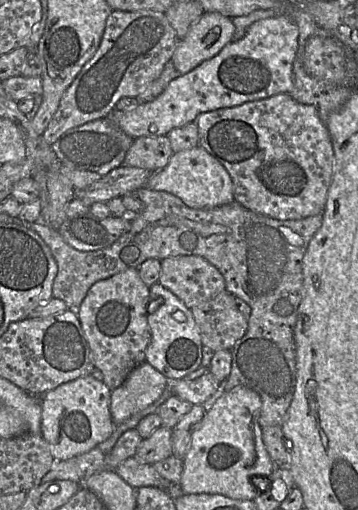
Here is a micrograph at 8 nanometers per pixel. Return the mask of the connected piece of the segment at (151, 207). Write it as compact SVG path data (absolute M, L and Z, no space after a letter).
M142 187L136 196L144 203L144 209L134 213L126 209L123 218L130 220L130 228L111 245L94 251L80 251L67 244L58 231L43 221L26 224L35 231L50 248L57 263L57 274L53 281L52 297L66 303L69 309L76 310L85 298L89 288L97 281L109 278L129 268L138 268L149 258L162 260L179 255L198 255L214 265L225 280L225 290L245 301L251 308L248 326L242 338L231 348L231 369L221 387L202 406L207 411L224 392L236 386L244 386L255 391L261 398L259 416L261 428L281 426L292 402L296 386L296 345L294 329L298 308L302 299L303 259L315 232L322 224L323 214L299 220L277 220L243 207L236 201L213 208L193 209L177 196Z

